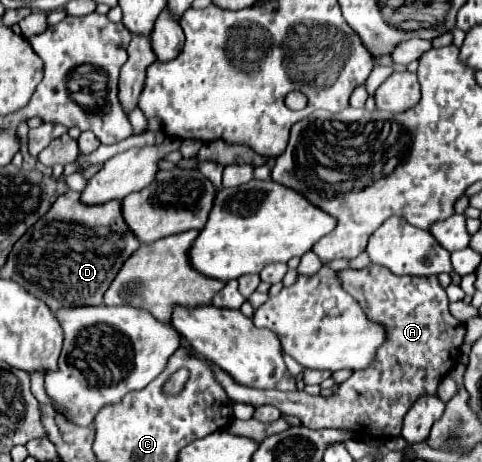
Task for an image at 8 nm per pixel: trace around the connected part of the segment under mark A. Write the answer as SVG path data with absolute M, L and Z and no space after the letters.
M378 264L362 270L346 268L338 272L338 276L344 290L358 300L368 318L386 326L388 340L380 346L372 366L366 370L356 370L330 398L310 396L306 392L258 390L242 386L234 382L234 378L228 378L228 374L216 368L212 362L206 364L214 370L214 376L218 382L222 382L226 394L230 394L234 402L252 406L272 404L282 414L298 416L302 424L312 430L348 428L356 434L372 438L400 436L402 420L410 406L424 394L436 394L438 384L456 364L458 348L464 342L466 328L448 312L448 296L446 290L438 284L436 276L396 276Z

